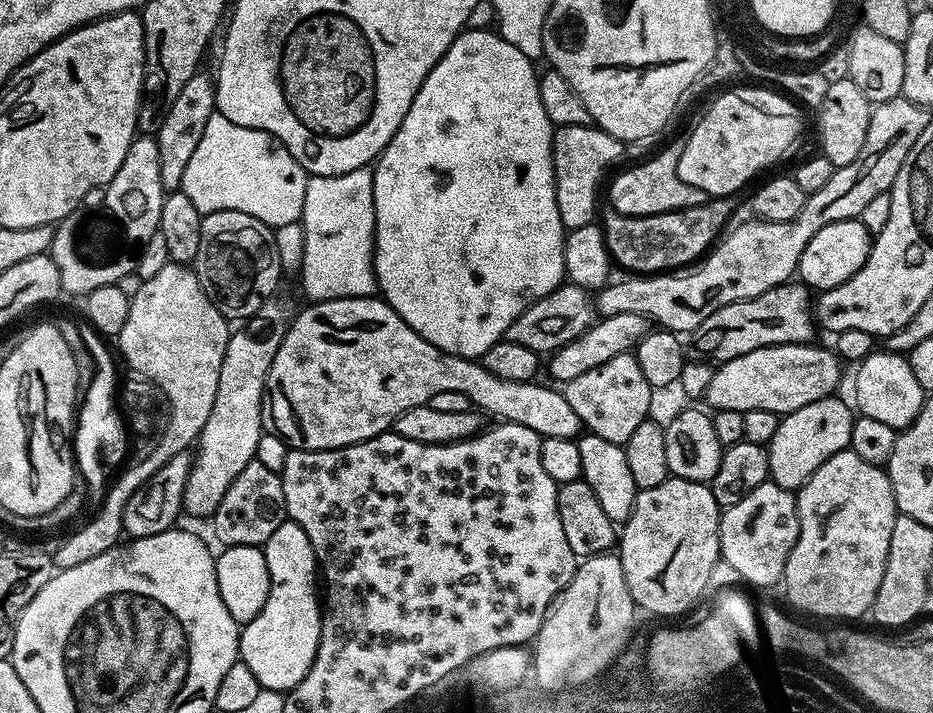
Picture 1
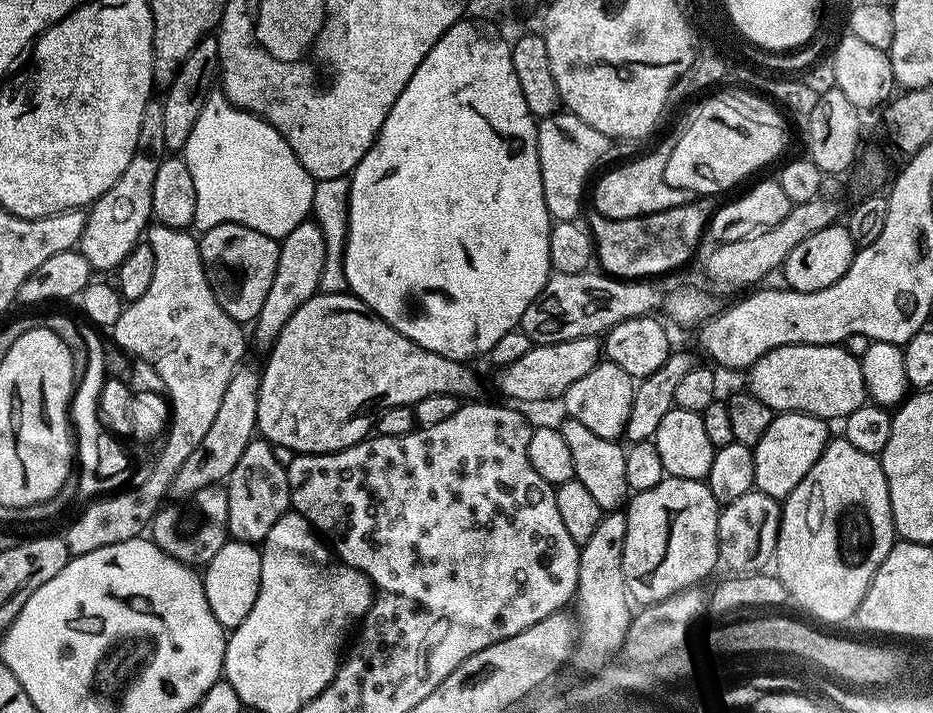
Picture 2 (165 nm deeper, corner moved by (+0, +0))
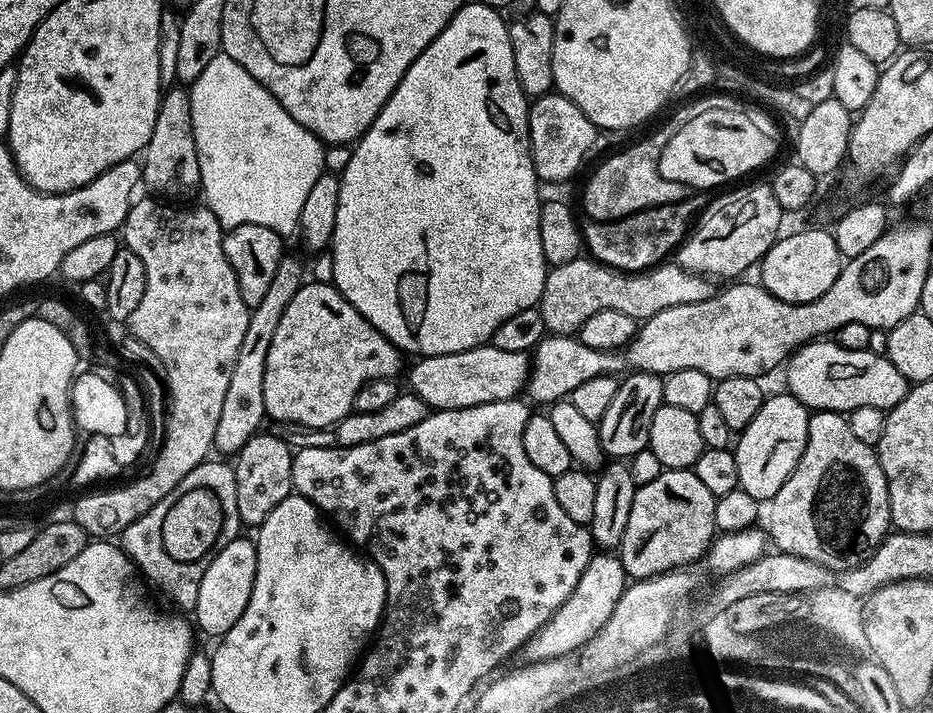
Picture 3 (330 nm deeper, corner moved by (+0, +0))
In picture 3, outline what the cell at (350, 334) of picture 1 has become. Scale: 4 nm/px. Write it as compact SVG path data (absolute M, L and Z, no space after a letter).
M319 282L305 283L304 287L298 290L298 294L294 294L290 306L286 306L286 311L282 313L282 319L278 321L278 330L274 330L274 339L270 341L270 354L266 354L266 382L262 382L265 417L269 421L277 420L280 424L298 428L333 428L339 420L346 418L354 411L354 398L358 398L358 390L362 390L362 386L366 382L391 380L397 375L395 372L400 368L400 359L402 359L400 349L395 348L378 329L370 326L370 322L366 322L366 318L362 318L362 314L358 314L358 310L354 310L354 306L350 306L350 302L335 286Z

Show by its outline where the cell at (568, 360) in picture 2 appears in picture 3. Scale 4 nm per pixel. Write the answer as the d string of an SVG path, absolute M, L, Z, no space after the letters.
M481 346L454 354L421 356L408 372L407 387L432 410L458 410L490 402L515 400L525 391L530 371L526 352Z

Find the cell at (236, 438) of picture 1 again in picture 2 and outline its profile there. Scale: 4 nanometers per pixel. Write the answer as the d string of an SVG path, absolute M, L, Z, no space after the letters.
M315 219L303 220L290 234L286 234L279 241L280 253L278 254L278 266L274 270L274 282L270 282L270 294L266 294L266 302L262 302L262 310L254 321L256 327L256 340L264 347L271 349L276 343L278 334L286 322L312 296L321 291L320 279L322 270L326 266L326 242L320 225Z

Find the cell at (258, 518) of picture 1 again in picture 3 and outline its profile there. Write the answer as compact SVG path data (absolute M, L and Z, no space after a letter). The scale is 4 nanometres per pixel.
M267 430L252 436L246 446L234 457L236 470L236 493L238 514L241 525L259 526L264 519L282 502L282 498L293 495L292 458L294 452L283 435L271 436Z

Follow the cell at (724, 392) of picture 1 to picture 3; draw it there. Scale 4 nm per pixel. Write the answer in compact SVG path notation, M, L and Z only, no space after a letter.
M832 338L800 345L788 357L783 372L788 383L787 391L812 412L847 414L858 410L858 406L878 406L887 410L898 406L910 387L909 380L898 374L887 355L867 350L846 350Z

